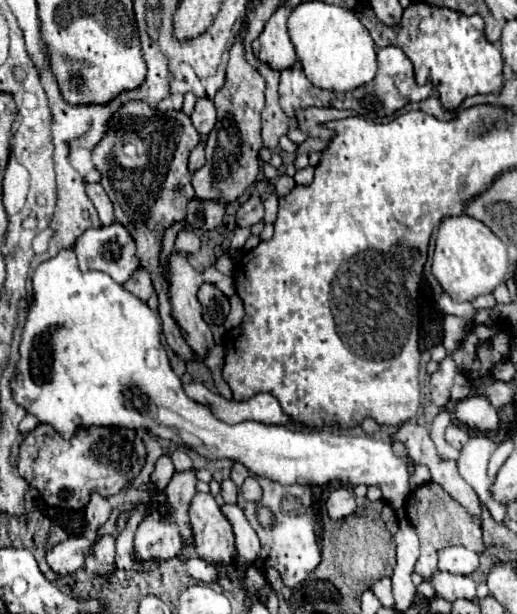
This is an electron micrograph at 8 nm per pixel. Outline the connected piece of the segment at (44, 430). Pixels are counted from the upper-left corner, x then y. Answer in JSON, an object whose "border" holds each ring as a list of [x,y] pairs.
{"border":[[[38,425],[32,433],[24,437],[20,443],[18,453],[18,473],[20,477],[34,489],[40,491],[42,499],[52,507],[62,509],[82,509],[88,503],[90,493],[100,493],[102,497],[112,497],[120,493],[142,469],[146,461],[146,449],[142,439],[132,429],[118,429],[118,427],[82,427],[70,441],[64,441],[50,425]]]}

